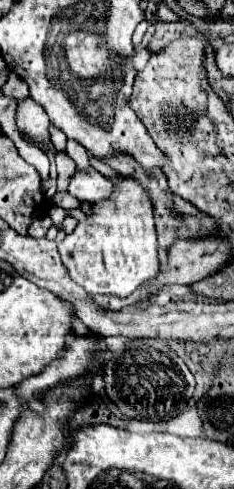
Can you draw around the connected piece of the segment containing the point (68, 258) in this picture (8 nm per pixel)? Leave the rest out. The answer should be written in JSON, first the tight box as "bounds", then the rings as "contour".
{"bounds":[57,175,159,295],"contour":[[[119,175],[117,183],[113,183],[113,193],[97,203],[91,203],[91,215],[77,223],[73,233],[65,235],[65,239],[57,245],[61,259],[71,275],[71,279],[81,285],[89,295],[105,293],[105,295],[131,295],[131,289],[147,283],[159,273],[159,257],[157,257],[157,233],[153,223],[153,203],[149,191],[141,187],[133,177]]]}

